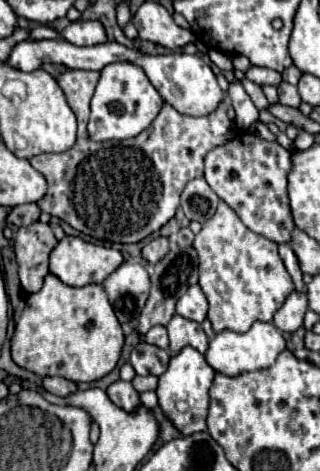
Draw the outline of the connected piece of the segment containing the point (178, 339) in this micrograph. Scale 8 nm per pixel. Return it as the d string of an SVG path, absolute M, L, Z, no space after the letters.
M175 315L175 317L169 321L167 331L169 331L169 341L171 341L171 347L169 347L171 357L175 357L175 353L179 353L179 349L183 349L183 347L193 347L193 349L197 349L201 355L207 353L209 337L205 335L205 331L201 329L199 323Z

